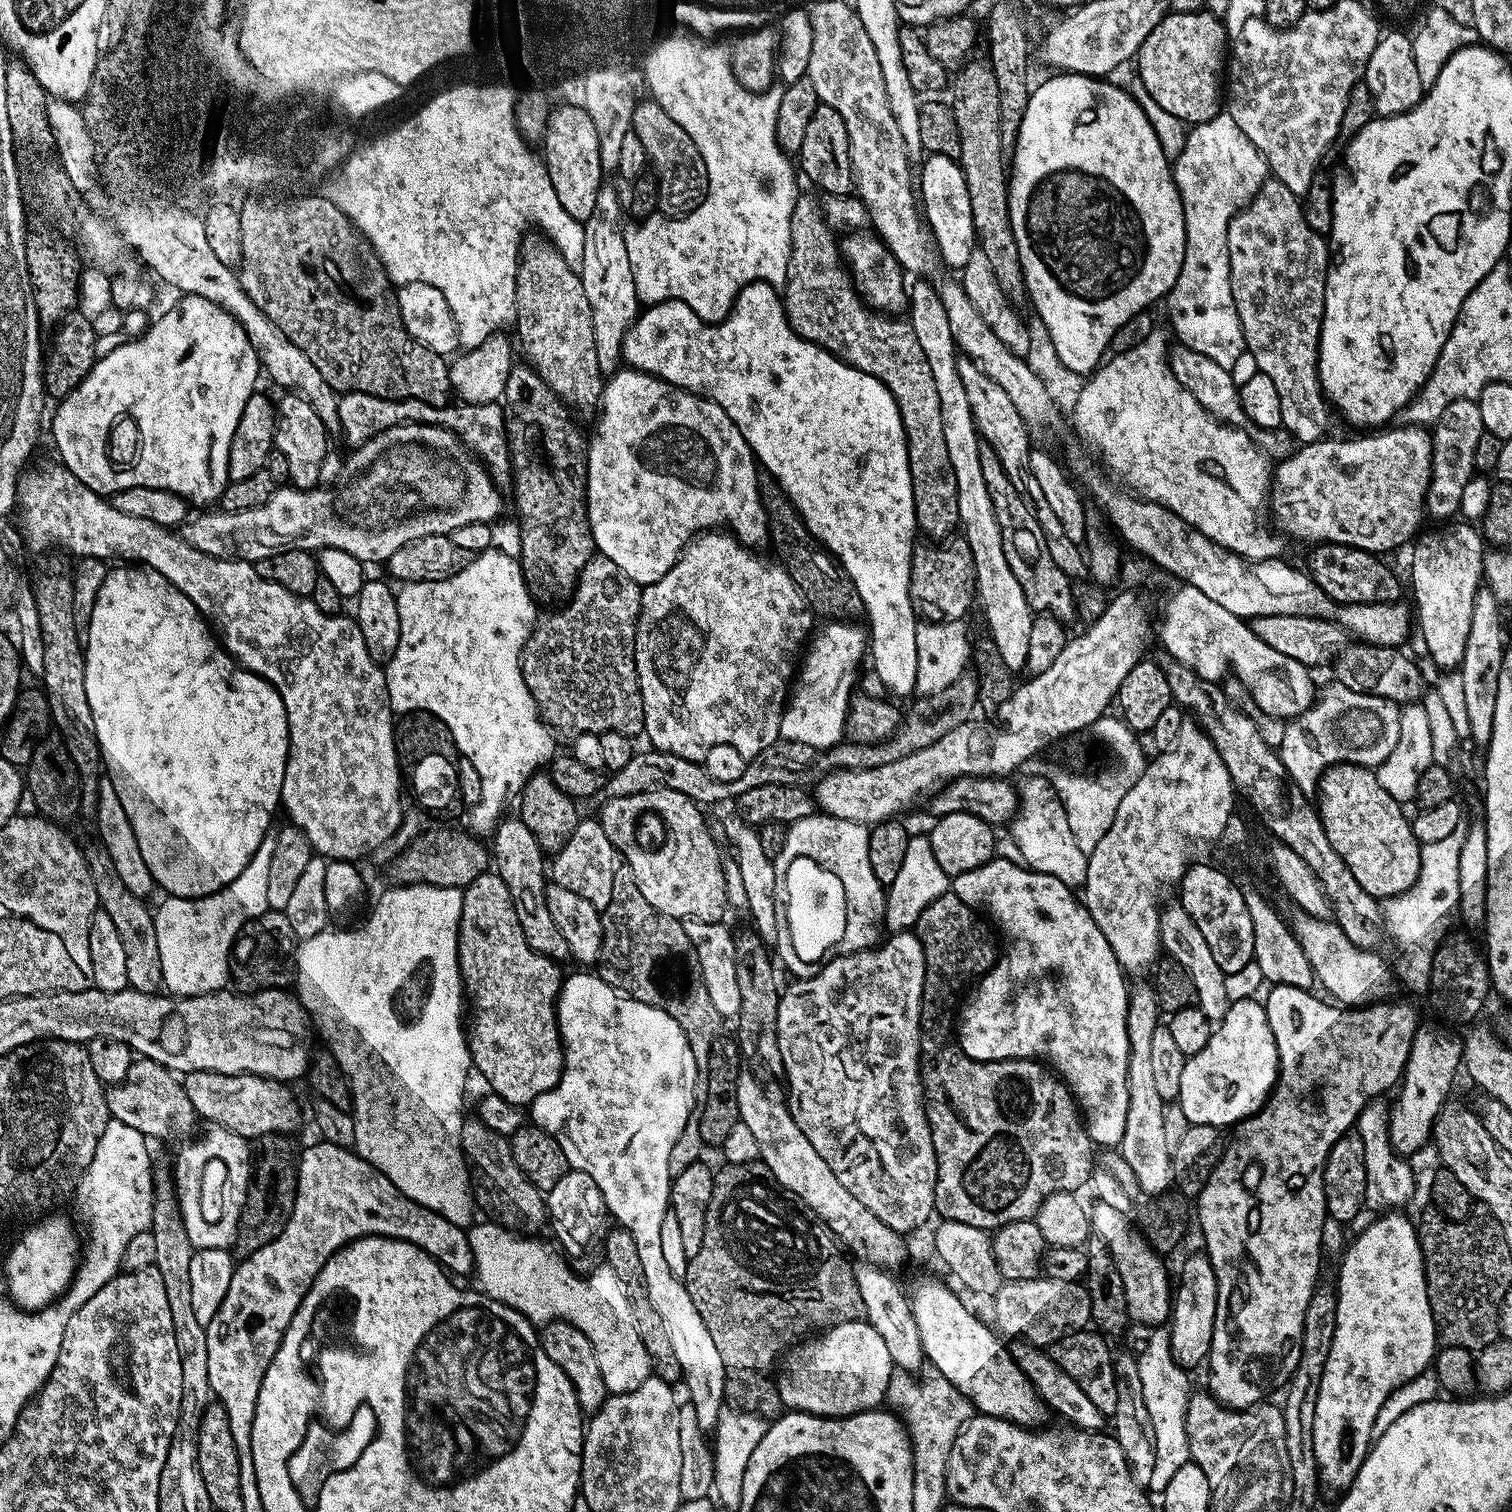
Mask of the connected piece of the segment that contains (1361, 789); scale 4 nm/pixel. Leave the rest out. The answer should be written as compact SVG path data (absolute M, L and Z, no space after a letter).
M1336 764L1326 769L1319 782L1319 800L1318 813L1326 838L1366 894L1387 898L1410 890L1418 878L1422 846L1414 838L1409 817L1400 809L1401 801L1382 790L1373 769L1360 764Z

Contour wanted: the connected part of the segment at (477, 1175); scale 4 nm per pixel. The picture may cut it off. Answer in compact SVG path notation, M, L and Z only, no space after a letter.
M479 1118L465 1119L460 1131L460 1147L464 1150L464 1161L468 1163L468 1174L472 1195L477 1209L485 1212L494 1224L517 1234L536 1234L540 1227L549 1223L545 1193L533 1186L526 1174L518 1170L514 1162L512 1146L507 1136L500 1136Z

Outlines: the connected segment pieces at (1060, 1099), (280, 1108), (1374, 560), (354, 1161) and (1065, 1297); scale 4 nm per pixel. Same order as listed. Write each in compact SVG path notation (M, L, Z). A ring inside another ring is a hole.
M949 890L934 898L934 902L930 902L926 910L922 910L916 923L914 931L924 947L926 966L919 1010L920 1074L924 1098L928 1103L928 1122L933 1125L932 1141L936 1151L935 1211L939 1215L941 1212L944 1220L995 1230L1003 1224L1033 1219L1042 1202L1050 1198L1050 1194L1076 1192L1084 1183L1087 1185L1094 1172L1094 1145L1088 1137L1082 1113L1069 1092L1068 1085L1049 1071L1043 1063L1032 1058L1013 1057L974 1061L964 1052L956 1050L953 1043L944 1045L944 1034L950 1033L951 1030L953 1033L956 1014L954 1008L964 986L989 972L998 959L998 940L993 929L988 929L976 916L979 916L977 909L966 906L962 898L958 898ZM955 1113L965 1123L961 1131L967 1133L966 1141L957 1146L953 1144L955 1137L950 1136L952 1130L944 1129L941 1123L950 1121Z
M190 1072L182 1083L197 1117L213 1120L213 1125L228 1129L233 1137L259 1138L271 1132L295 1133L300 1124L300 1108L287 1083L266 1076L227 1076L217 1072Z
M1317 543L1308 556L1307 571L1312 581L1324 593L1338 604L1387 604L1401 599L1400 580L1383 564L1379 555L1367 552L1364 549L1348 547L1344 544Z
M315 1142L298 1156L298 1186L294 1214L290 1214L290 1222L286 1222L286 1230L274 1238L262 1250L251 1252L236 1264L236 1273L230 1278L230 1290L226 1290L226 1298L222 1298L222 1306L218 1314L204 1329L206 1334L206 1366L212 1387L213 1397L226 1410L226 1418L230 1418L230 1434L234 1434L234 1442L241 1450L252 1447L252 1427L258 1394L262 1390L262 1378L266 1378L266 1370L272 1359L278 1354L285 1330L290 1326L302 1298L316 1281L317 1274L326 1266L326 1262L338 1249L344 1247L359 1236L394 1236L418 1246L426 1254L436 1259L449 1273L473 1271L472 1251L468 1245L468 1233L454 1222L442 1218L434 1210L406 1198L370 1162L357 1156L352 1148L343 1148L323 1142Z
M1047 1278L1010 1280L1001 1283L996 1295L991 1297L990 1304L992 1316L996 1319L995 1327L1005 1337L1016 1336L1012 1338L1019 1338L1037 1346L1050 1346L1063 1336L1087 1329L1092 1319L1087 1287L1074 1281L1064 1282Z

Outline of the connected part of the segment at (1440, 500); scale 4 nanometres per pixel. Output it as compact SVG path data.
M1476 400L1450 402L1436 421L1432 442L1431 484L1428 485L1426 499L1426 512L1429 517L1432 515L1452 518L1457 515L1460 495L1474 472L1474 446L1478 446L1478 438L1484 433L1482 413L1478 410Z

